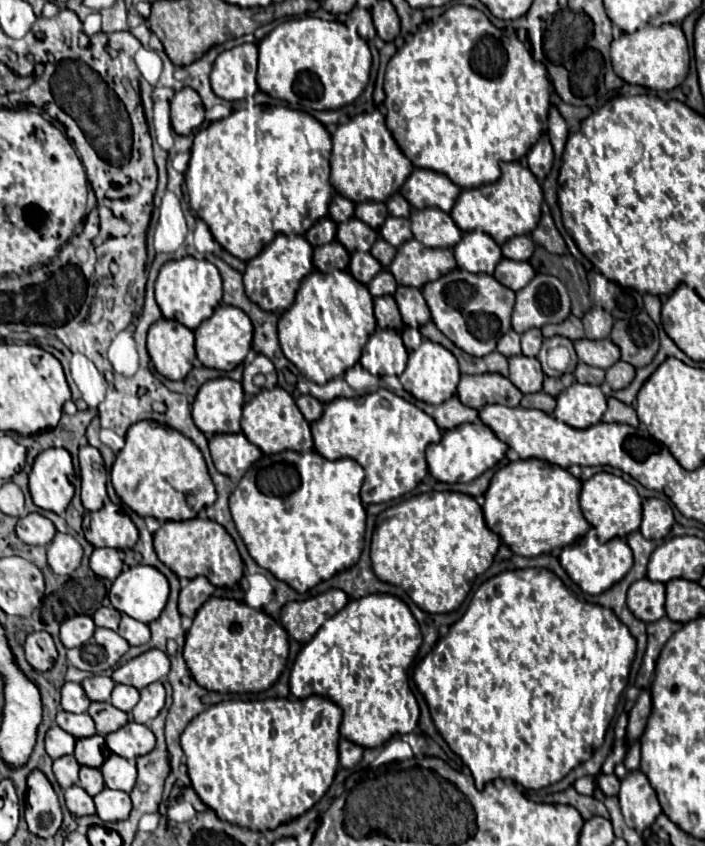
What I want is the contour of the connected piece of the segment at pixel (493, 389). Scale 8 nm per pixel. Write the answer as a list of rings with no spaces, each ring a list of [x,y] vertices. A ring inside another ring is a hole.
[[[463,374],[457,386],[457,396],[465,406],[475,410],[483,408],[485,404],[519,406],[519,400],[523,398],[521,390],[501,374]]]

